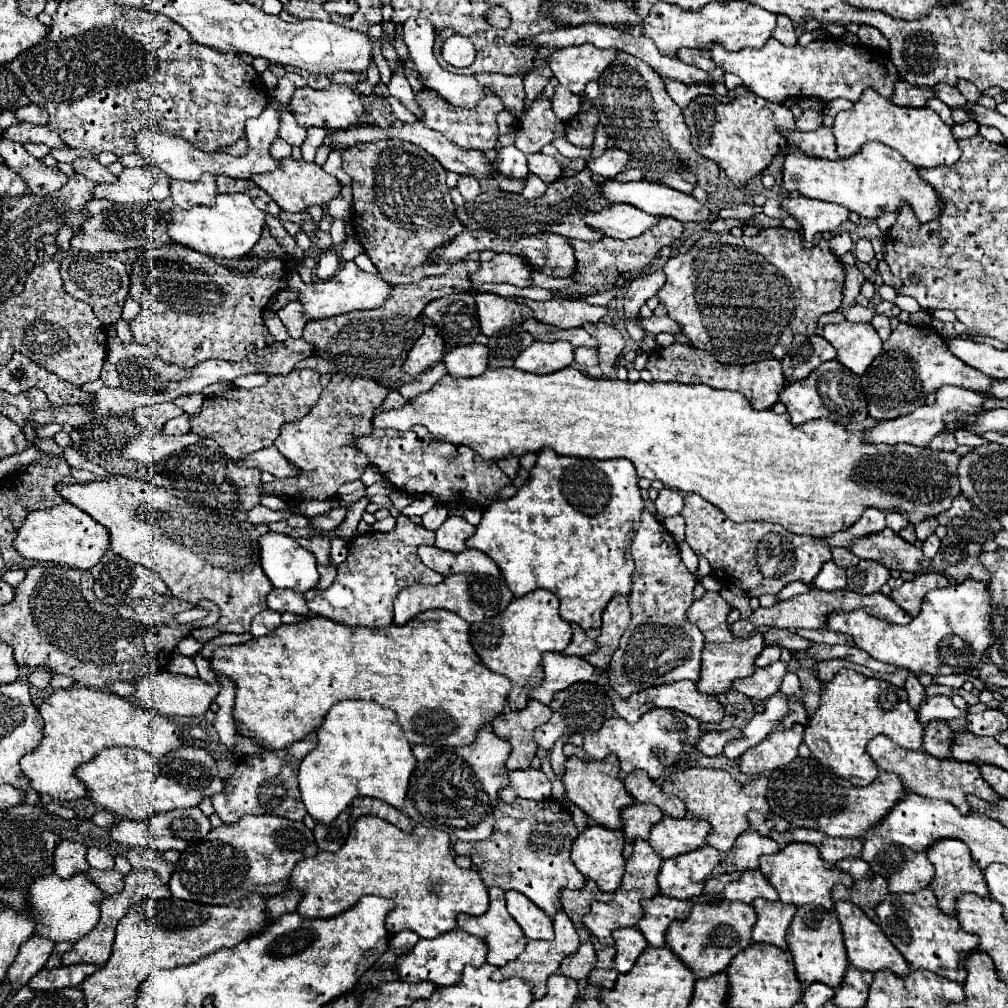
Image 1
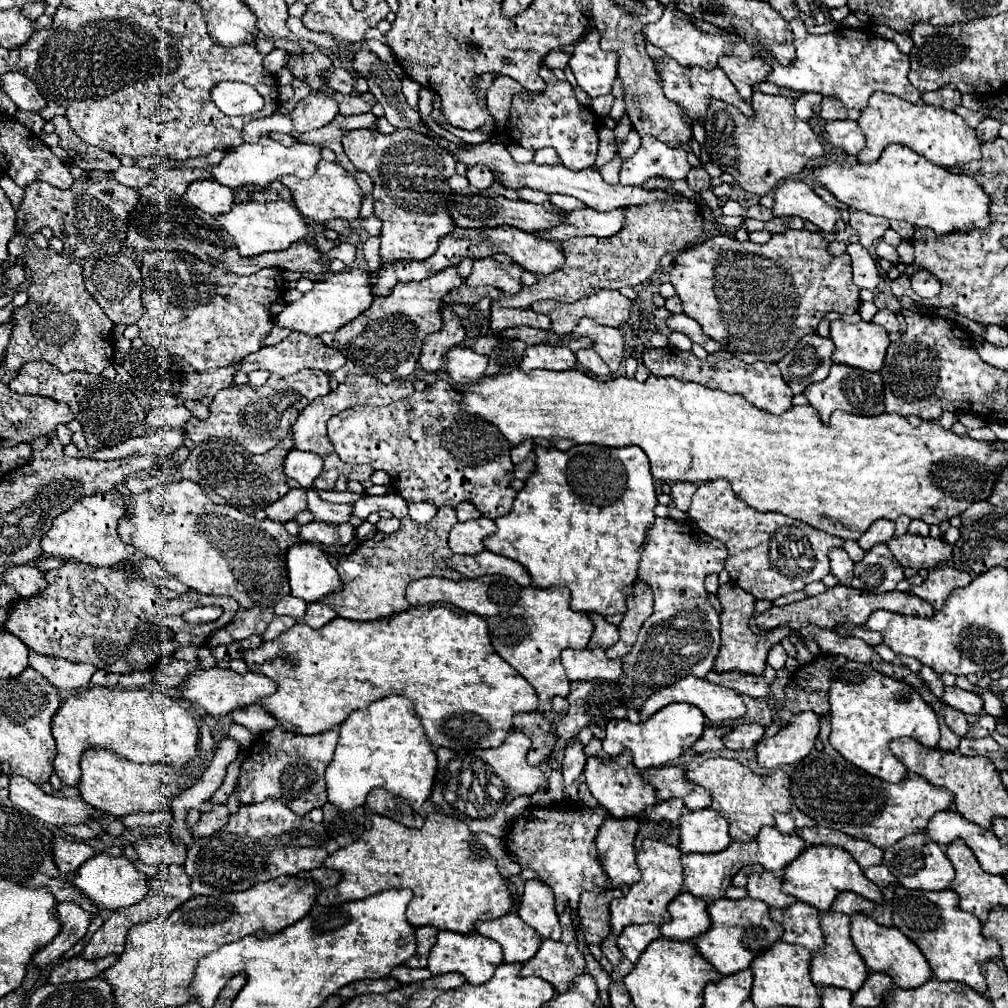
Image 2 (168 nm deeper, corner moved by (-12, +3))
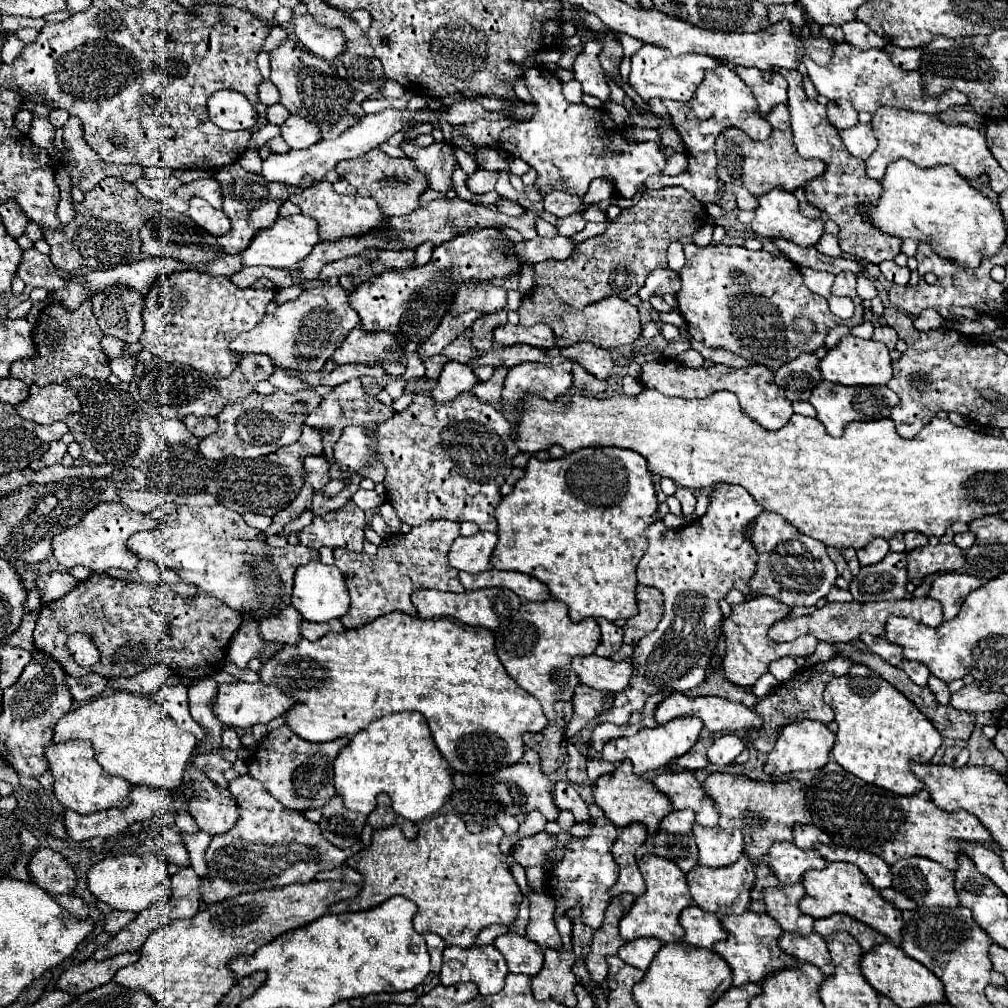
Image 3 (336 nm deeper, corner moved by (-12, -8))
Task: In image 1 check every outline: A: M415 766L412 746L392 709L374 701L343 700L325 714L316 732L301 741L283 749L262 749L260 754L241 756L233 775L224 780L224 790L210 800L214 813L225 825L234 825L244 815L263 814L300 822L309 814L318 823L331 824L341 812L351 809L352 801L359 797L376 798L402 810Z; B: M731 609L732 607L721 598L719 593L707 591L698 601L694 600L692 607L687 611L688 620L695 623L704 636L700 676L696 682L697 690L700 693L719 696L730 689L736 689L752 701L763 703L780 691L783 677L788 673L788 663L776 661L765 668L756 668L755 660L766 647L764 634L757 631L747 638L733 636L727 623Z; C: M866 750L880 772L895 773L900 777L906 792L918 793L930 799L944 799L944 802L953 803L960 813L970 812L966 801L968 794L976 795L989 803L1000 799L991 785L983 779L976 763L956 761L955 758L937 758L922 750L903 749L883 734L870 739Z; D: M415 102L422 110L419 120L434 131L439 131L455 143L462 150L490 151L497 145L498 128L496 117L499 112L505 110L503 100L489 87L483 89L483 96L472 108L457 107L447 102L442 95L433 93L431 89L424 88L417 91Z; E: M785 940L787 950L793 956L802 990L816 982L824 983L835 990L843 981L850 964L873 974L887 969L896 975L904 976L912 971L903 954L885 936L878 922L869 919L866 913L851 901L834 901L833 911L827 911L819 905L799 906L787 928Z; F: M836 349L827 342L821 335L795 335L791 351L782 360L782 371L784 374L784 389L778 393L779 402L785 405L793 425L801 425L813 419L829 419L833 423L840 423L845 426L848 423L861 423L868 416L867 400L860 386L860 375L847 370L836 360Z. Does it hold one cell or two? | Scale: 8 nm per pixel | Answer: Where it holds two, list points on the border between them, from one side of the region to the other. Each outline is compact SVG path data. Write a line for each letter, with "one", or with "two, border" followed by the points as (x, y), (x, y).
A: two, border (316, 732), (316, 744), (302, 758), (297, 770), (300, 798), (308, 813)
B: two, border (756, 668), (749, 676), (737, 678), (733, 682), (732, 688)
C: one
D: one
E: two, border (832, 911), (835, 913), (840, 925), (849, 964)
F: two, border (835, 360), (824, 360), (804, 378), (786, 384)

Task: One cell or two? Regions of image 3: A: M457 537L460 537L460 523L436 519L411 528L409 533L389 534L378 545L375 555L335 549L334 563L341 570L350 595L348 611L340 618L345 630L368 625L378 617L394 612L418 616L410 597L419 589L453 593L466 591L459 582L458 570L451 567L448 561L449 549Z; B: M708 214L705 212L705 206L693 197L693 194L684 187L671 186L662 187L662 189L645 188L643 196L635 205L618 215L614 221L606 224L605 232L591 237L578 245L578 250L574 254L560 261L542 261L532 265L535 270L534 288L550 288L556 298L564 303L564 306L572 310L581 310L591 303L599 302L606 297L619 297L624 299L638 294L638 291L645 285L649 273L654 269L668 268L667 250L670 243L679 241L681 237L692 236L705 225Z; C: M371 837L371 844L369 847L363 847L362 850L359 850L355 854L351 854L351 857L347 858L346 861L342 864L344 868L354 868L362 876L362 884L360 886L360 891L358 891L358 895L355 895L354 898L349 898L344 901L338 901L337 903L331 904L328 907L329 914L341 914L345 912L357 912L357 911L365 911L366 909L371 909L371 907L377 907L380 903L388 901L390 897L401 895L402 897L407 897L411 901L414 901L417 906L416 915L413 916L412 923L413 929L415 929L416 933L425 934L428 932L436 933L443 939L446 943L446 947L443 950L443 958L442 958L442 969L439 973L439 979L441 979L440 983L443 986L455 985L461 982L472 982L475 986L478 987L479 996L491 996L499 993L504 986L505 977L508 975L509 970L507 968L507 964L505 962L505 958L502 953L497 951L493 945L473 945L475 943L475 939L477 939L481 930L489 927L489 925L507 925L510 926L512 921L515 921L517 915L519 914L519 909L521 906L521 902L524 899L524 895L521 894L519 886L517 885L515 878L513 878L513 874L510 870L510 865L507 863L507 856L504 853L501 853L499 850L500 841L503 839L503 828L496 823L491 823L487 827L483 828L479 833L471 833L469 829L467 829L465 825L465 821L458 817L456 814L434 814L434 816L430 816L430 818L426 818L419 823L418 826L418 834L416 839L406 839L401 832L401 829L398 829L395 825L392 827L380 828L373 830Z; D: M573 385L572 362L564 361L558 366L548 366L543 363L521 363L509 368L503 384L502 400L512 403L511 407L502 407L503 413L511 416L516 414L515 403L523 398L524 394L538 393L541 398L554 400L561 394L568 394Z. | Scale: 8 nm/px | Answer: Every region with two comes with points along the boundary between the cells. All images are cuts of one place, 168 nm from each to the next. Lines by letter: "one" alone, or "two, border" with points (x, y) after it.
A: one
B: one
C: two, border (446, 946), (460, 946), (474, 946)
D: one

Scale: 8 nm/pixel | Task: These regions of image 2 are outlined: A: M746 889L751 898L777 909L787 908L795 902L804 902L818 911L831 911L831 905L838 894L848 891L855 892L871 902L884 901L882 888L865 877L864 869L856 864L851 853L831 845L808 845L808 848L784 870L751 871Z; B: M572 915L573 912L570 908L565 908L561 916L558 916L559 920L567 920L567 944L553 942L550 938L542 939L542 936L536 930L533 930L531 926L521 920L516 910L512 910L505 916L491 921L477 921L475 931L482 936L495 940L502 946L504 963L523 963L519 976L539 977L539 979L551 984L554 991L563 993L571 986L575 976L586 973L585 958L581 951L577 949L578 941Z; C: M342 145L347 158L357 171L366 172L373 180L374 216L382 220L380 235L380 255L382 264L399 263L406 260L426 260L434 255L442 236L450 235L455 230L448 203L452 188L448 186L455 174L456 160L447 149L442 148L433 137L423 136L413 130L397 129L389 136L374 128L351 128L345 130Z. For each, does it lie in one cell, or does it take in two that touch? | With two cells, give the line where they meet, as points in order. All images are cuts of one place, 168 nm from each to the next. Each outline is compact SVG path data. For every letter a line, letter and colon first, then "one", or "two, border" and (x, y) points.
A: two, border (784, 870), (781, 889), (798, 901)
B: two, border (542, 939), (534, 956), (523, 963)
C: one

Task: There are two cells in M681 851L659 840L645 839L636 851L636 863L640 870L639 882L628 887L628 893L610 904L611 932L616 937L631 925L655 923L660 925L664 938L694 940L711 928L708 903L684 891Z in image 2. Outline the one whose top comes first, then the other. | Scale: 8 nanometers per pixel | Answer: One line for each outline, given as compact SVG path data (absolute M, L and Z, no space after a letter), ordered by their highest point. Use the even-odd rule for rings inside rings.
M643 840L639 851L636 851L636 863L641 873L639 882L628 887L625 896L613 900L610 904L610 929L613 935L617 937L627 926L648 923L660 925L670 920L668 905L684 892L681 853L678 848L659 840Z
M684 891L668 905L670 920L660 924L664 938L694 940L711 928L708 903Z

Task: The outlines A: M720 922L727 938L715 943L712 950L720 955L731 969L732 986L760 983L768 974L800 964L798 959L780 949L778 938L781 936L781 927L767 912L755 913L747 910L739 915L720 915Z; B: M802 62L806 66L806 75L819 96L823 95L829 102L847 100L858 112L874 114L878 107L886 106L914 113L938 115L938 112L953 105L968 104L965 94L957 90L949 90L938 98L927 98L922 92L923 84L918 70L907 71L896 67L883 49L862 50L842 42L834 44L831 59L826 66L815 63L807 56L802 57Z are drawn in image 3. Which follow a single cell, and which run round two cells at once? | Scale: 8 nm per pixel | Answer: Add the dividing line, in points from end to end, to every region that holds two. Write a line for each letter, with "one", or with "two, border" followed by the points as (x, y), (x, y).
A: one
B: one

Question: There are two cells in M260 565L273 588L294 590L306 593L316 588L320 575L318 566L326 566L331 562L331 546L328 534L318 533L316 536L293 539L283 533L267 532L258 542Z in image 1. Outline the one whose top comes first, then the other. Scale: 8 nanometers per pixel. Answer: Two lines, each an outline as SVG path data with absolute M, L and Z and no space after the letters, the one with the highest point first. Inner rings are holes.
M269 531L259 538L258 548L262 571L265 572L273 588L294 590L305 594L306 591L318 585L320 575L315 556L299 545L295 538Z
M318 533L316 536L296 539L299 545L315 556L318 566L326 566L331 562L331 546L328 534Z

